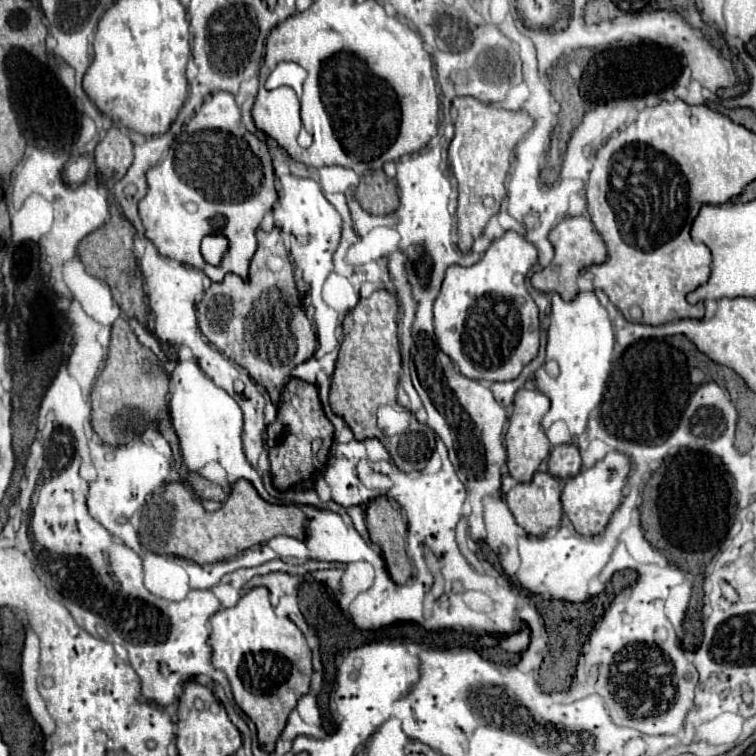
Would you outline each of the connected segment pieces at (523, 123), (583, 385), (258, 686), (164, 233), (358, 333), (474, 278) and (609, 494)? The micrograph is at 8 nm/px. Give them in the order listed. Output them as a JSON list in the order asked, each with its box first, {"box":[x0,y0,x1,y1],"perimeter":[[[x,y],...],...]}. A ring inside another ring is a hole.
[{"box":[447,96,533,252],"perimeter":[[[459,96],[453,100],[457,112],[455,136],[447,150],[449,172],[457,180],[457,246],[461,252],[469,252],[473,240],[481,236],[489,218],[497,214],[497,206],[505,198],[505,178],[509,172],[511,154],[517,142],[531,130],[533,120],[527,112],[511,112],[483,104],[473,96]],[[493,196],[497,200],[495,208],[485,208],[483,198]]]},{"box":[535,292,615,436],"perimeter":[[[557,292],[551,294],[551,324],[547,330],[547,360],[557,362],[559,374],[549,376],[545,368],[535,372],[537,390],[551,400],[551,410],[543,416],[541,426],[549,428],[557,420],[565,420],[571,436],[581,436],[587,428],[587,416],[603,398],[611,372],[611,354],[615,344],[613,324],[595,292],[579,292],[575,300],[565,302]]]},{"box":[209,588,313,752],"perimeter":[[[253,588],[235,606],[221,608],[209,626],[211,664],[227,674],[237,706],[257,726],[261,748],[273,752],[289,712],[309,692],[313,668],[305,636],[289,618],[275,614],[267,588]]]},{"box":[139,92,277,282],"perimeter":[[[229,92],[211,94],[203,102],[203,106],[195,112],[195,116],[185,124],[175,144],[177,144],[177,150],[173,146],[171,164],[163,162],[153,166],[147,172],[149,190],[139,202],[139,214],[145,226],[145,236],[155,244],[159,254],[167,258],[175,258],[177,262],[189,264],[205,272],[211,278],[211,282],[221,282],[229,272],[247,280],[249,262],[257,250],[255,230],[259,228],[259,222],[263,220],[265,212],[269,212],[277,200],[275,174],[273,174],[267,144],[243,126],[241,110],[235,104],[233,94]],[[209,234],[223,234],[229,240],[229,252],[227,256],[223,256],[219,266],[211,266],[209,262],[205,262],[199,248],[203,236],[209,236]]]},{"box":[329,290,403,458],"perimeter":[[[375,290],[369,298],[361,298],[359,304],[343,320],[343,342],[331,380],[329,404],[331,410],[347,422],[357,440],[377,438],[385,448],[399,458],[397,438],[385,436],[377,428],[377,410],[383,404],[391,404],[395,410],[403,410],[397,404],[397,382],[401,370],[399,340],[397,340],[397,300],[389,290]]]},{"box":[435,232,539,382],"perimeter":[[[505,232],[493,240],[483,258],[473,266],[451,266],[445,274],[443,288],[435,300],[435,336],[439,348],[459,366],[461,374],[475,380],[503,382],[519,376],[525,364],[529,364],[539,350],[539,312],[525,288],[525,276],[537,262],[537,250],[517,232]]]},{"box":[561,452,631,534],"perimeter":[[[609,452],[593,468],[581,470],[577,476],[567,480],[563,494],[561,494],[561,502],[563,502],[565,514],[573,522],[575,530],[579,530],[579,534],[601,534],[605,530],[611,514],[615,512],[615,506],[619,506],[623,498],[621,488],[625,484],[629,470],[631,470],[631,462],[625,454]]]}]

